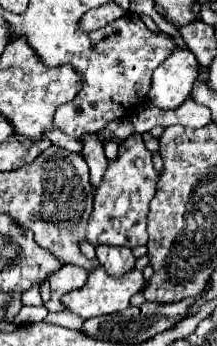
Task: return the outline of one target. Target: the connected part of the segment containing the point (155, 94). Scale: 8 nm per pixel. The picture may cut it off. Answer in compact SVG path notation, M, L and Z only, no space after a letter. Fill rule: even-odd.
M175 47L175 49L177 51L173 51L153 71L153 85L151 85L147 103L159 109L179 107L189 97L193 83L199 77L199 63L195 55L181 47Z

